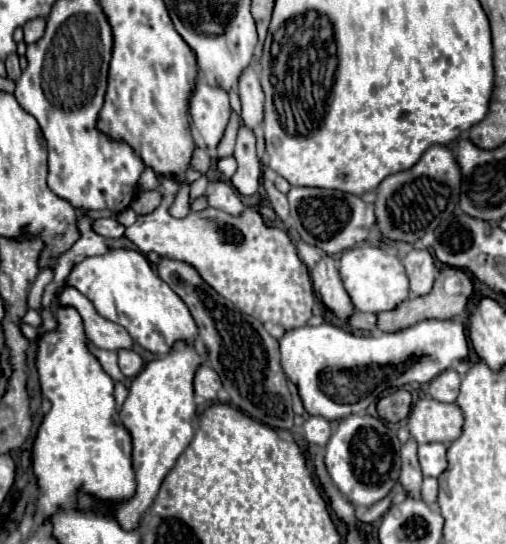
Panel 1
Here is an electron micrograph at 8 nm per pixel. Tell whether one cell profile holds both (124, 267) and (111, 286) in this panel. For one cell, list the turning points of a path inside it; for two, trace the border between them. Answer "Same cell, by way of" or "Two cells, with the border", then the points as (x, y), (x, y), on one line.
Same cell, by way of (120, 277)

